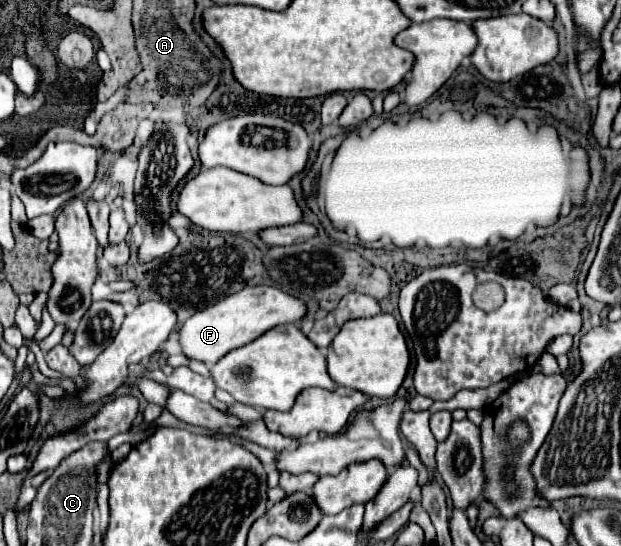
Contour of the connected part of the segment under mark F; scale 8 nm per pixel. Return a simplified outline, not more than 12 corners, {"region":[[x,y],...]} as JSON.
{"region":[[246,287],[178,329],[188,359],[228,351],[306,307],[276,287]]}

